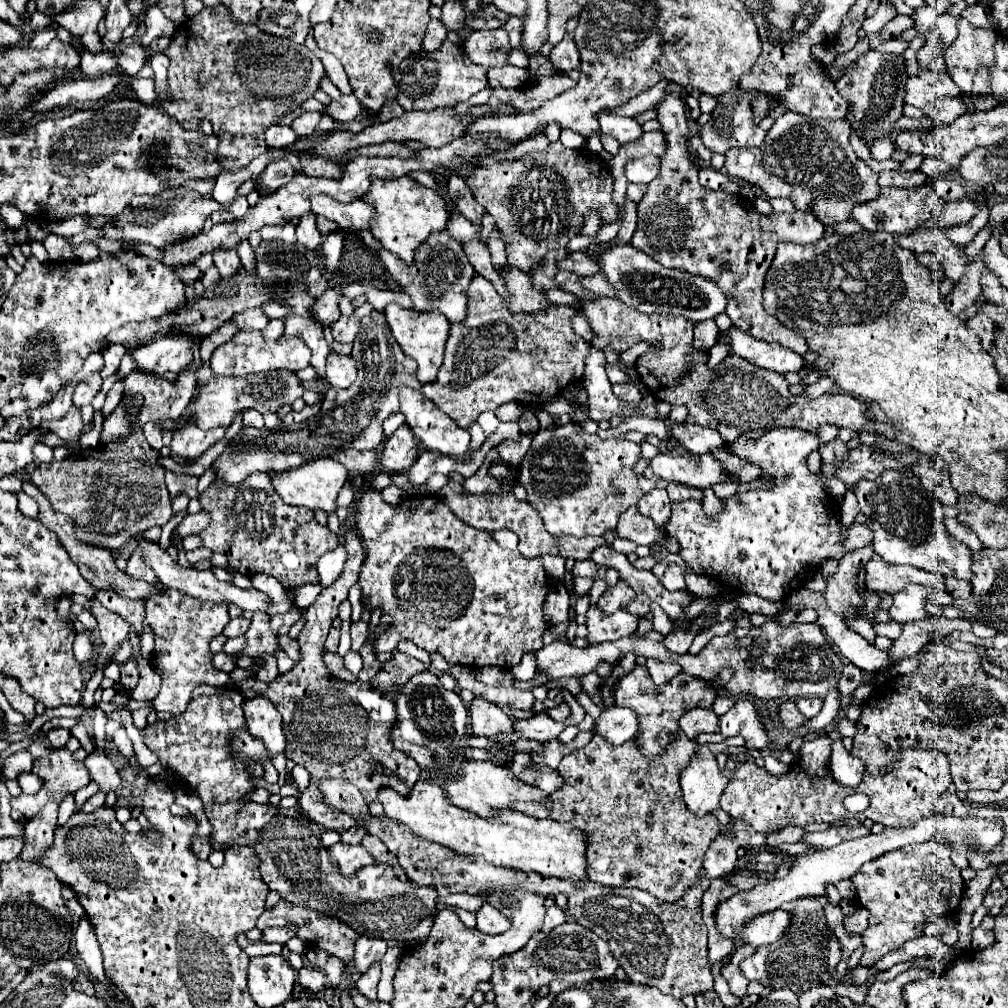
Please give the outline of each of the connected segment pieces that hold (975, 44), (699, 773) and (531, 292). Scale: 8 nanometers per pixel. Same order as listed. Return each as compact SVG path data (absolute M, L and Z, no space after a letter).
M968 20L958 22L960 36L946 52L946 66L950 78L960 86L964 94L972 92L972 78L980 66L994 64L996 34L990 30L976 30Z
M698 746L692 760L680 774L684 802L690 812L704 816L720 806L720 796L728 784L728 778L720 774L716 758L708 746Z
M510 264L502 266L502 270L496 270L496 272L504 280L504 286L508 290L504 304L512 308L512 312L538 312L548 306L544 292L538 292L532 286L528 274L520 272L518 268L510 268Z

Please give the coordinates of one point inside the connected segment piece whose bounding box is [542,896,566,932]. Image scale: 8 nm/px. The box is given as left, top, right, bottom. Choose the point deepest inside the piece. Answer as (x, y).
(554, 915)

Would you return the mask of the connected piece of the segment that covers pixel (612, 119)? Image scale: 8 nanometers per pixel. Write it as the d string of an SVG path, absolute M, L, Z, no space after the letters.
M600 112L598 114L598 120L600 120L600 128L606 136L612 136L614 140L618 140L622 146L628 144L628 142L634 142L638 140L644 130L642 126L634 120L634 118L622 118L622 116L610 116L606 112Z

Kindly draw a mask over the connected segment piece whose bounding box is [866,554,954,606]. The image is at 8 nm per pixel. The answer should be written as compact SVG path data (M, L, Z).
M878 554L866 564L866 588L874 592L886 592L886 594L896 594L900 592L906 584L924 584L930 586L934 592L930 596L932 604L938 606L948 606L952 604L952 596L944 588L944 578L934 572L924 572L922 568L916 566L898 566L898 564L888 564L884 562Z

